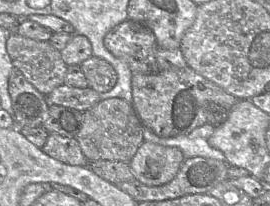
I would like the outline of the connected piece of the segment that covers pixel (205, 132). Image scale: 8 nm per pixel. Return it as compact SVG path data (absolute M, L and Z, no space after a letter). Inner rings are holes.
M204 124L195 128L187 135L180 135L172 138L163 138L159 145L178 148L185 159L192 157L213 158L225 161L224 154L208 143L209 137L213 134L215 127L210 124Z

